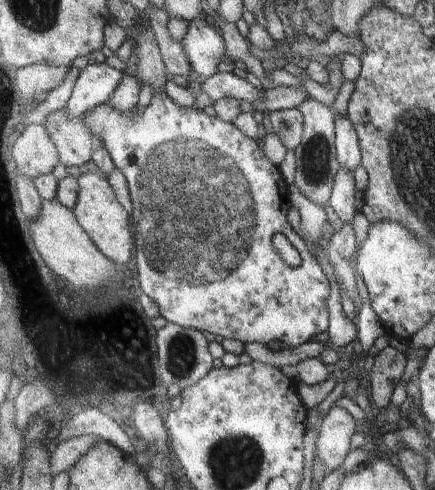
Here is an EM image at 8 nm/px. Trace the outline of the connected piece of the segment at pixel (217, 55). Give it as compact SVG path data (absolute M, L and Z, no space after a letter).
M206 16L189 23L189 32L183 38L182 44L187 58L189 58L191 66L193 66L193 70L201 76L208 77L217 74L219 62L230 59L225 39L221 36L219 29L214 25L213 21Z

